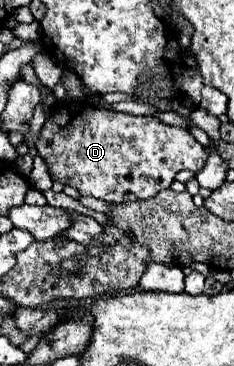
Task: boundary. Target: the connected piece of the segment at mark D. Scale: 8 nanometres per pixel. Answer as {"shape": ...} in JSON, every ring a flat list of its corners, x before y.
{"shape":[[70,99,70,105,68,101,56,103,50,119,44,123,40,131,40,137,34,139,34,147,38,155,44,159,44,163,48,165,48,173,54,181,78,189,80,195,90,195,114,205,150,199,158,191,168,189,178,171,186,169,196,175,208,159,208,149,204,149,190,135,188,129,164,125,156,117,136,117,136,115,118,113,110,109,98,109,98,107,94,109,94,105,86,99,78,99,78,101]]}

